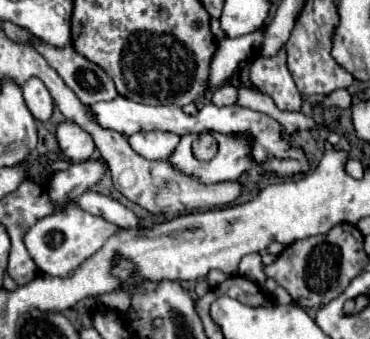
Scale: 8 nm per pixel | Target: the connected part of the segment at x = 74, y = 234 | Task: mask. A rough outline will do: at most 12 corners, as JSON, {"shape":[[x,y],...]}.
{"shape":[[76,206],[24,244],[40,272],[68,276],[118,228]]}

